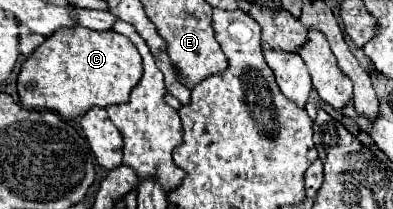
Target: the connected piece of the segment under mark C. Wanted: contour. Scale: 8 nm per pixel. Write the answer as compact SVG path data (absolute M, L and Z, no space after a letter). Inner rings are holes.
M79 26L55 32L25 60L17 78L17 92L25 108L53 110L71 120L93 106L107 108L127 102L141 76L141 56L129 38L113 30L95 32Z

